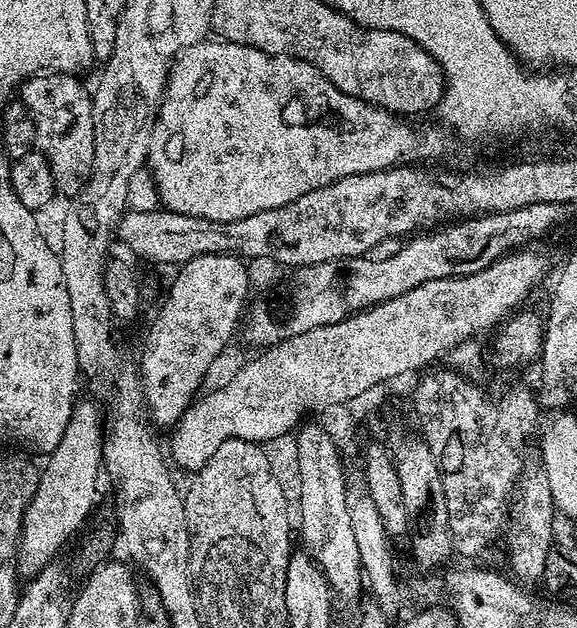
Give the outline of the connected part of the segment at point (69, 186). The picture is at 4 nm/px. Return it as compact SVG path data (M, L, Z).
M40 72L21 87L21 101L27 105L35 125L35 146L49 160L55 189L74 196L90 180L93 168L93 112L89 90L74 74Z

